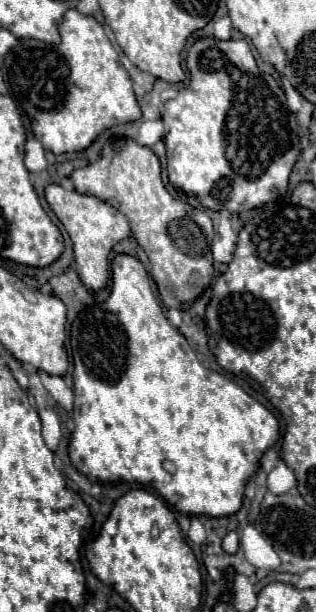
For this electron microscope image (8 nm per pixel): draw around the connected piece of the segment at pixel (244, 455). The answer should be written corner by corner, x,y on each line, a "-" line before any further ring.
118,253
112,259
112,287
110,287
110,295
104,303
94,303
90,307
84,307
76,319
72,321
70,327
70,347
72,347
72,359
74,359
74,431
70,435
70,443
68,443
68,455
72,459
72,465
84,473
92,483
114,483
114,481
128,481
128,483
138,483
142,487
154,489
158,495
162,495
170,505
174,505
180,513
186,515
210,515
210,517
224,517
224,515
232,515
240,509
242,505
242,497
244,497
244,485
248,481
248,477
254,475
258,459
262,457
262,453
274,445
274,441
278,439
278,421
276,417
264,407
260,405
254,397
250,397
240,385
236,385
232,379
228,379
226,375
220,375
212,369
206,369
196,353
192,351
192,347
188,345
188,341
184,339
184,335
172,327
168,323
168,319
162,313
162,307
158,305
152,287
150,287
150,279
148,273
144,269
144,265
126,253

